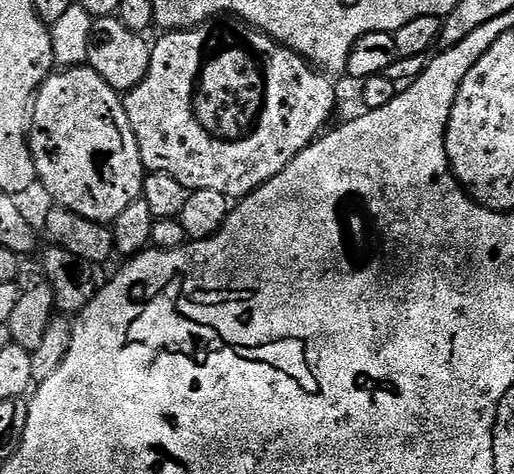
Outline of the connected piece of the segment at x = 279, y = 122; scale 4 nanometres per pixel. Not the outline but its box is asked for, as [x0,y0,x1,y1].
[124,16,336,196]

